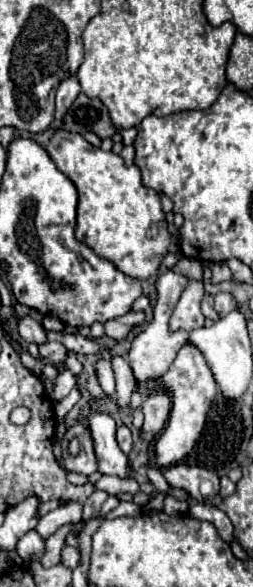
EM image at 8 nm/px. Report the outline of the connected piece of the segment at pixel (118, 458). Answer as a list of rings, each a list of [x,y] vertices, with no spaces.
[[[89,412],[83,424],[89,428],[93,438],[99,472],[125,478],[129,470],[129,458],[117,446],[115,420],[105,412]]]

